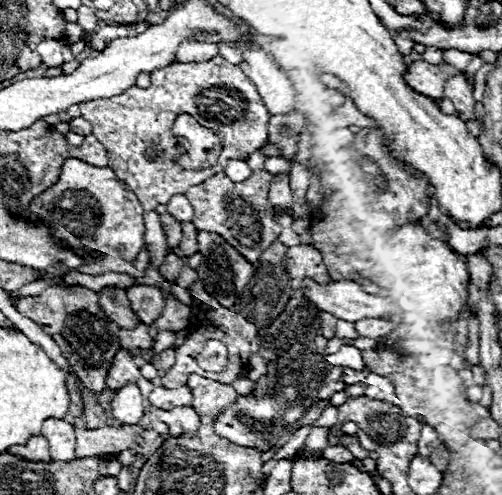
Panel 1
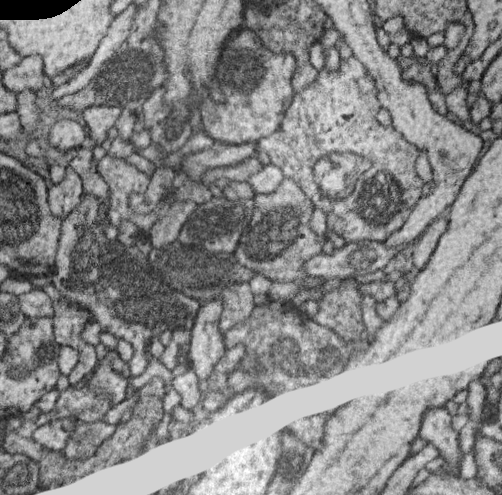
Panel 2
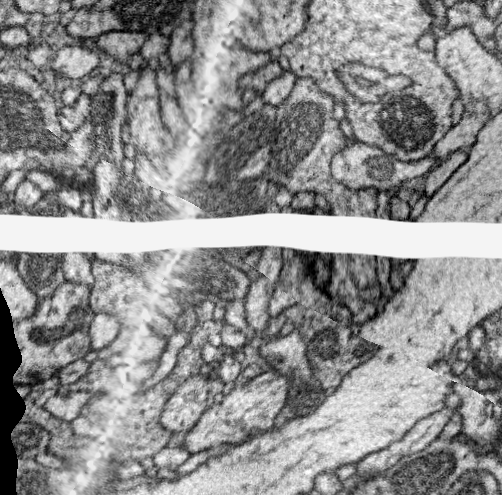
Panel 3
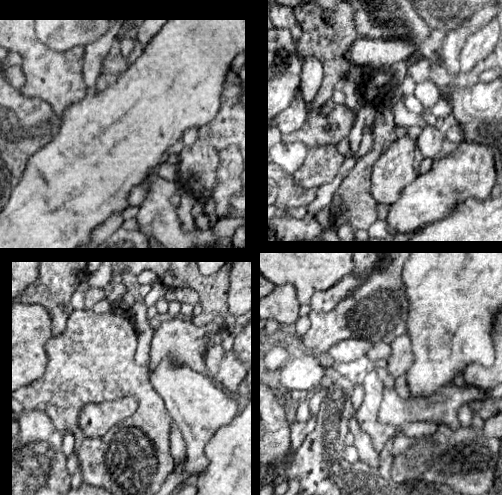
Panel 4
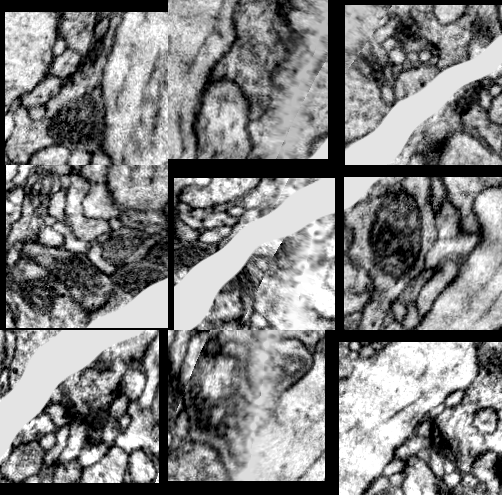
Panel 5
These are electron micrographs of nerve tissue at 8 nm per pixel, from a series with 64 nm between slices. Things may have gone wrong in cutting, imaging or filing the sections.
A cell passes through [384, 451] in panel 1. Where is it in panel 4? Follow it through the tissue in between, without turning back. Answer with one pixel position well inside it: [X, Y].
[321, 131]

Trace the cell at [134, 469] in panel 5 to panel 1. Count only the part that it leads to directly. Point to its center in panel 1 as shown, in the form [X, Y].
[381, 327]

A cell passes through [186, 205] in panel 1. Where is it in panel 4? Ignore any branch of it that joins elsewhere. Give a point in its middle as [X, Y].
[495, 427]

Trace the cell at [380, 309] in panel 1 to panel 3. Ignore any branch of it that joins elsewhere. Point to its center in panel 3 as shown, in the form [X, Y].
[258, 299]

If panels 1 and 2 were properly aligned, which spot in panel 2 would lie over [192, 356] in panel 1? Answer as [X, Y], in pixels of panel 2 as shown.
[133, 180]

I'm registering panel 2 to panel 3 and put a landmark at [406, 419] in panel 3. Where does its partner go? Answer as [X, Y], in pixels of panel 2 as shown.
[385, 470]

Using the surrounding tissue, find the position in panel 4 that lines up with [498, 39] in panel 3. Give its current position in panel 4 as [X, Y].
[203, 356]

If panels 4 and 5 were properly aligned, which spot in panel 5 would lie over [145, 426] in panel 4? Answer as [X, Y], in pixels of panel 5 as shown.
[411, 190]

